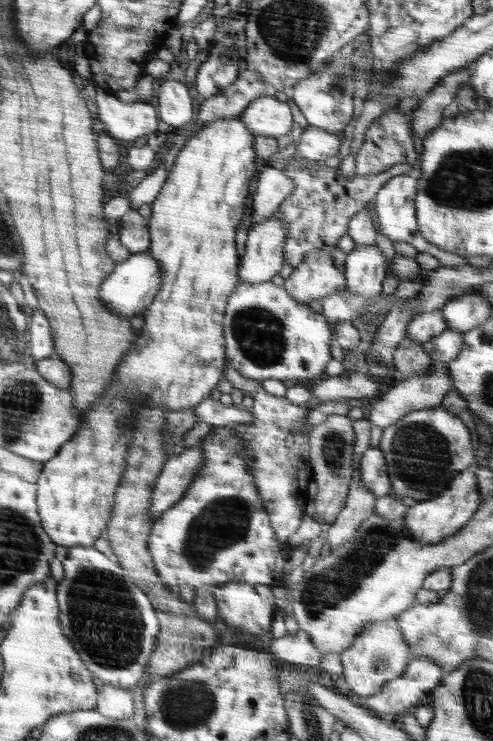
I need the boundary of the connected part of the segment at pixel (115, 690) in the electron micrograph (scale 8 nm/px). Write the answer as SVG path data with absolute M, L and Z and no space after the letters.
M104 683L102 689L97 690L97 711L116 720L132 718L134 714L132 691L132 688Z

